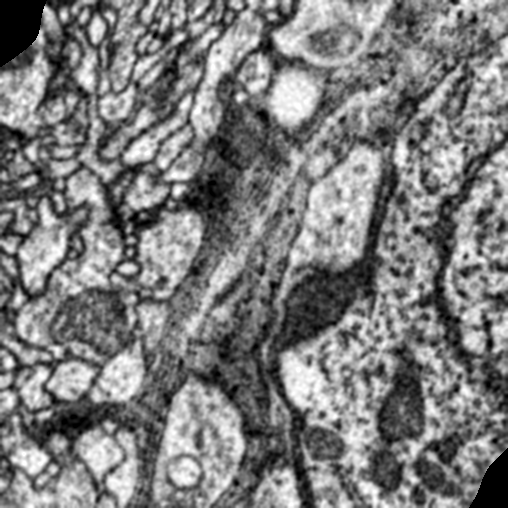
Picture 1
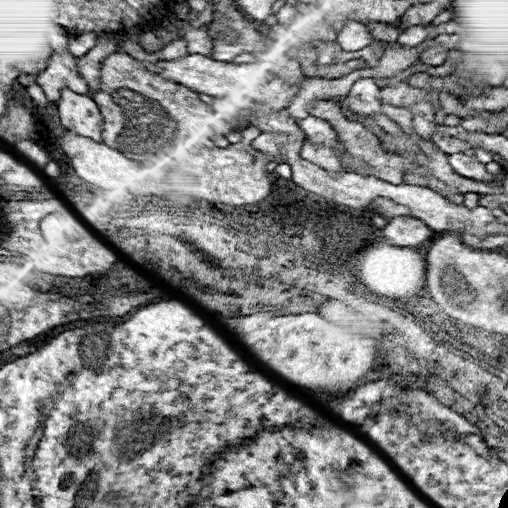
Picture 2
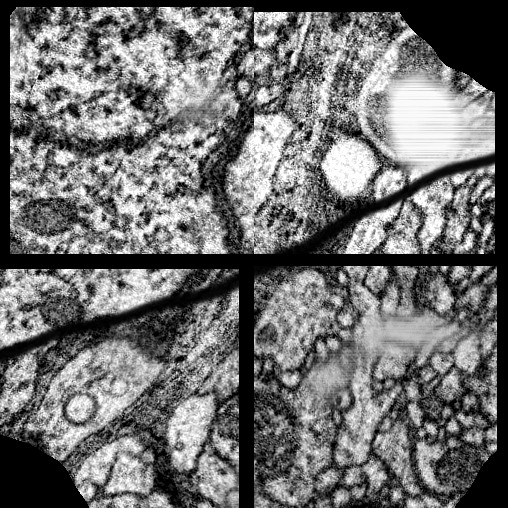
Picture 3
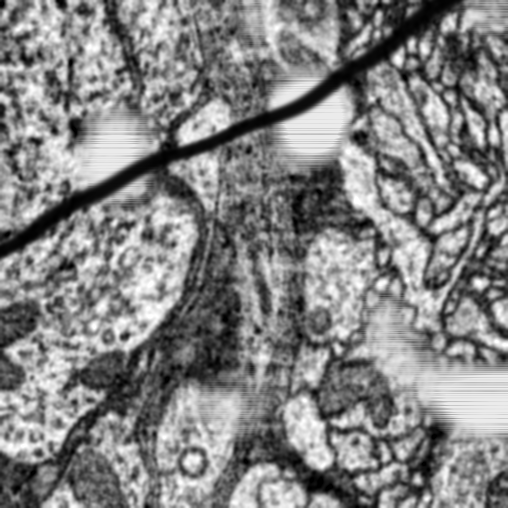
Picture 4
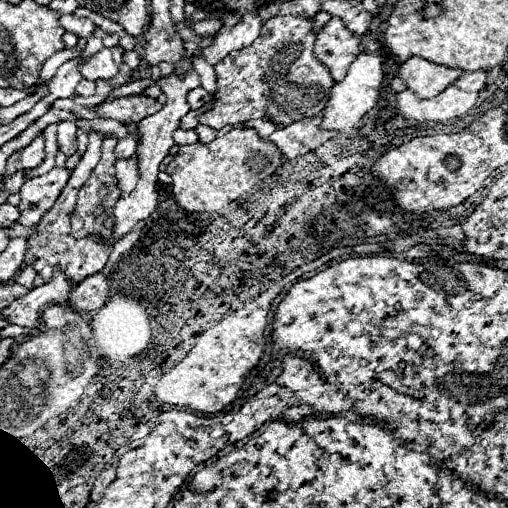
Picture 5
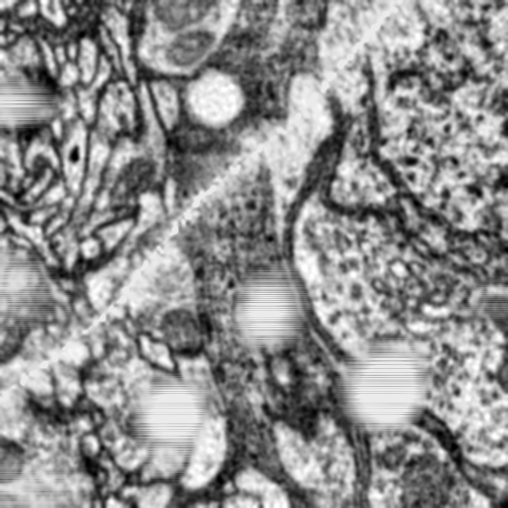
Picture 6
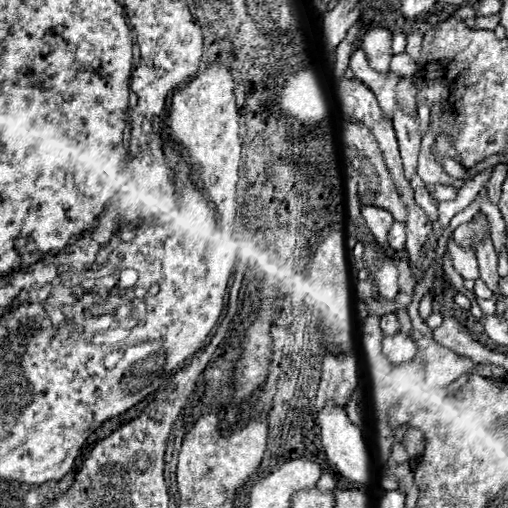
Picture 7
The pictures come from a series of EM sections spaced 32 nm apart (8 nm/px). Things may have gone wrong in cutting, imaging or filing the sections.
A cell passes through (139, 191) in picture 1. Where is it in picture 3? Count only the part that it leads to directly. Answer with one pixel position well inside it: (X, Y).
(347, 319)

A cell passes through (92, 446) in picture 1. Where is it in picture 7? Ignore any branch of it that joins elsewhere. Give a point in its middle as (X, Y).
(310, 507)

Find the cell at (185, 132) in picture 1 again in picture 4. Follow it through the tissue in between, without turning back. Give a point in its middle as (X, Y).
(399, 197)

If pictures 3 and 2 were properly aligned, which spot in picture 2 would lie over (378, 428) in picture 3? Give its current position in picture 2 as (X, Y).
(234, 62)

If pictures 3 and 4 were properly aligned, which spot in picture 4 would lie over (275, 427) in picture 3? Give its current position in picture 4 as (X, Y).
(365, 380)

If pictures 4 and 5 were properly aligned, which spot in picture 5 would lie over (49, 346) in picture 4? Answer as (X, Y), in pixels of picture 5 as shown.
(457, 339)

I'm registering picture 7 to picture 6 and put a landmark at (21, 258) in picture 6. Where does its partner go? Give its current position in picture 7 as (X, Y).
(460, 238)

